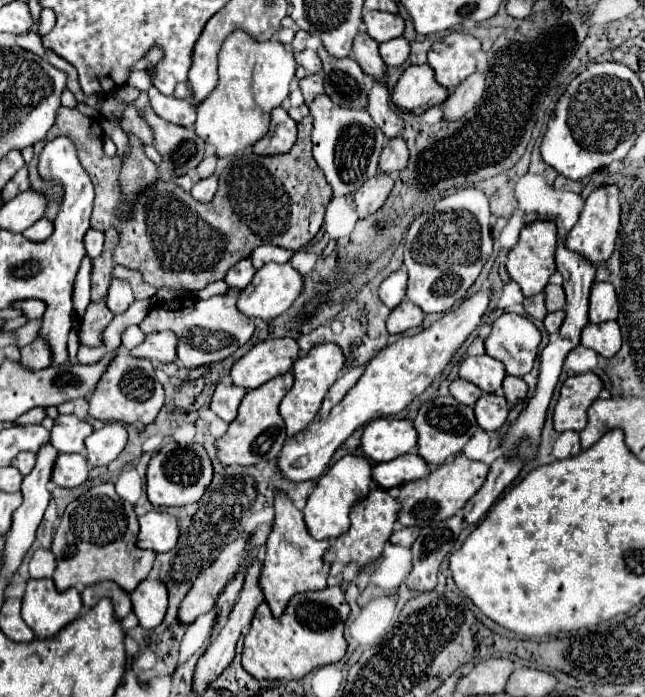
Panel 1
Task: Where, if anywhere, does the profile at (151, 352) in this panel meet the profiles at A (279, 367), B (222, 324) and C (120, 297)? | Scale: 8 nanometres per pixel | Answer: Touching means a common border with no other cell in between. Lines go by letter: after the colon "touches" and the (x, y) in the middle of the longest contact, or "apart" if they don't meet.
A: apart
B: touches (174, 334)
C: apart

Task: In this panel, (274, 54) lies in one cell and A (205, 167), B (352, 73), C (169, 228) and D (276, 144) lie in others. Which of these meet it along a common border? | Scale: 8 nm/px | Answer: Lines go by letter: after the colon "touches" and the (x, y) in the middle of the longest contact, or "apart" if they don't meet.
A: touches (216, 155)
B: apart
C: touches (240, 152)
D: touches (268, 125)

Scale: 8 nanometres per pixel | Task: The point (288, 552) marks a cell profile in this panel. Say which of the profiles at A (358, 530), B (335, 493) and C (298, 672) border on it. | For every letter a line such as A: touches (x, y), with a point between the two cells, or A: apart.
A: touches (324, 555)
B: touches (310, 533)
C: touches (288, 602)

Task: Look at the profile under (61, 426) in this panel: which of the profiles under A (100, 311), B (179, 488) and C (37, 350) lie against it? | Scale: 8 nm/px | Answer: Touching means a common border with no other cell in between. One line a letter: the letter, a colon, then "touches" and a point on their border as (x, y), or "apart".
A: apart
B: apart
C: apart

